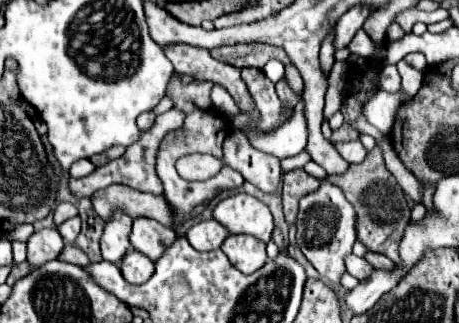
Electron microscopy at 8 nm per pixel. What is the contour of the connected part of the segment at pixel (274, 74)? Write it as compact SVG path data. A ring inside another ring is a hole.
M269 61L265 67L263 67L263 73L271 79L271 83L279 83L283 79L283 63L279 61Z

